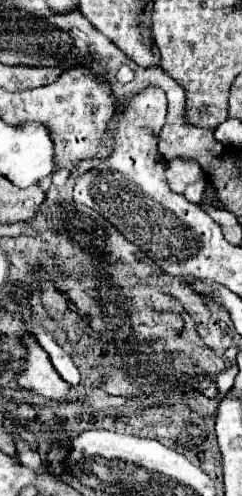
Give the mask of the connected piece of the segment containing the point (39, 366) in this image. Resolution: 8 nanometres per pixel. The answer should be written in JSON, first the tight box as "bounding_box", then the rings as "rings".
{"bounding_box":[18,337,70,401],"rings":[[[22,337],[22,341],[28,349],[28,357],[24,371],[18,375],[18,385],[54,401],[64,399],[70,385],[54,371],[54,365],[50,363],[46,351],[34,337]]]}

